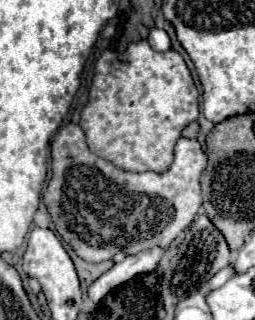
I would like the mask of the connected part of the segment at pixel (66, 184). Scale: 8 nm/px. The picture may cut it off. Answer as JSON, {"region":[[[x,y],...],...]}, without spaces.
{"region":[[[69,122],[63,126],[51,142],[51,182],[43,192],[43,202],[53,218],[53,224],[61,238],[87,262],[111,260],[117,252],[137,254],[155,246],[169,248],[169,244],[193,222],[202,207],[202,193],[199,188],[201,172],[207,166],[207,154],[199,140],[179,138],[175,144],[175,158],[165,172],[127,172],[115,164],[95,156],[85,142],[85,134],[79,124]]]}

